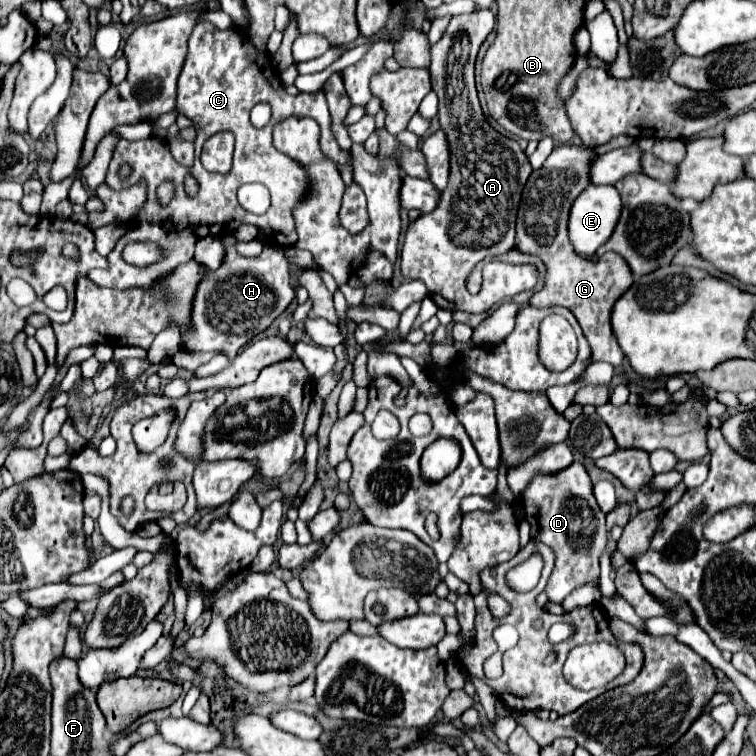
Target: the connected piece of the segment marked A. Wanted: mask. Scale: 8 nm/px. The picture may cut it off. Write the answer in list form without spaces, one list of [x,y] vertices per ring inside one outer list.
[[[475,11],[465,13],[459,17],[453,17],[443,37],[431,45],[431,81],[433,91],[439,97],[439,121],[441,129],[445,131],[451,147],[451,177],[447,189],[441,193],[439,207],[431,213],[421,215],[417,221],[411,223],[411,227],[405,233],[403,249],[401,249],[401,273],[407,279],[421,279],[429,295],[435,293],[435,279],[447,279],[449,269],[459,269],[459,279],[477,265],[477,261],[495,255],[505,253],[515,247],[515,217],[517,207],[521,201],[521,191],[525,187],[527,177],[531,175],[531,165],[519,147],[517,141],[497,133],[481,113],[475,79],[473,79],[473,67],[475,57],[479,51],[479,45],[485,41],[485,37],[495,27],[495,15],[491,11]]]

